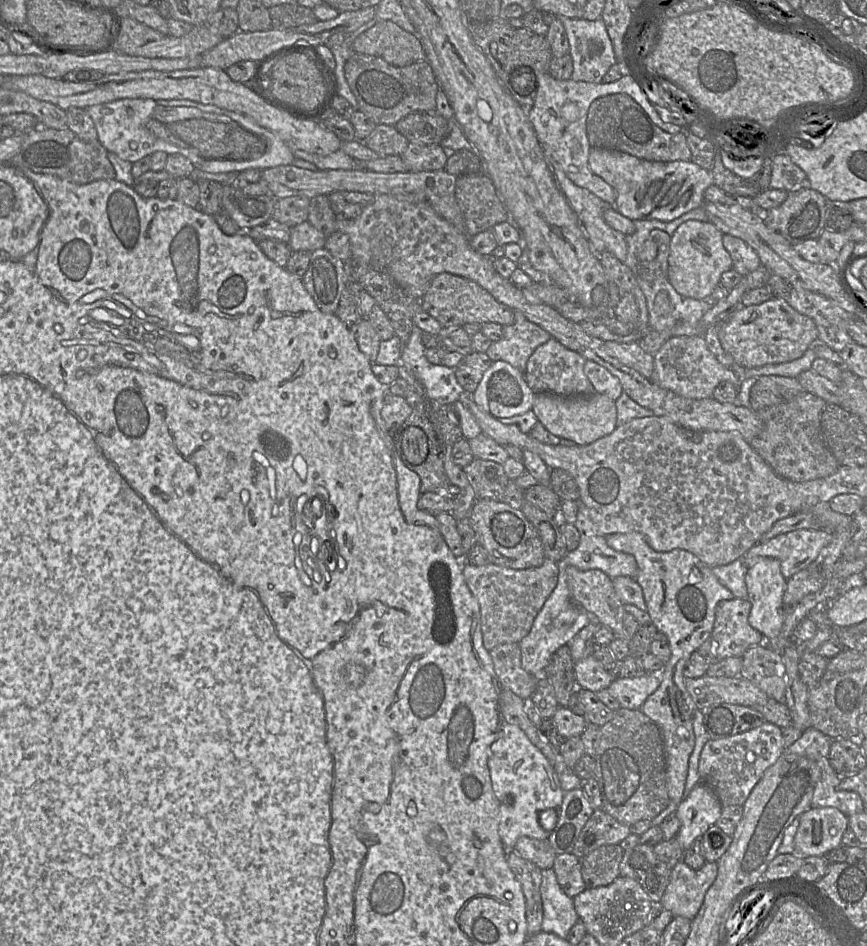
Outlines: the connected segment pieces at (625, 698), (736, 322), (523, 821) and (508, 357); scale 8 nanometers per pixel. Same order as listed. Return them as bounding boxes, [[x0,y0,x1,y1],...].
[[607,673,660,709],[719,297,820,368],[488,723,565,850],[485,311,551,374]]

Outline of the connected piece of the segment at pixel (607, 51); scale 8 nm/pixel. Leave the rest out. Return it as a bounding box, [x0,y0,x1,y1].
[558,16,617,83]

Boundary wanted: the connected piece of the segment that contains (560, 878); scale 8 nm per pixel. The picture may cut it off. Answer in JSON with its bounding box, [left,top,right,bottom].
[552,853,586,898]

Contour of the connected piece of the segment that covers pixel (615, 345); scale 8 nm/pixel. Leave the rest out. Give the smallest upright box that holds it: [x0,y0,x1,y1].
[605,341,654,379]

